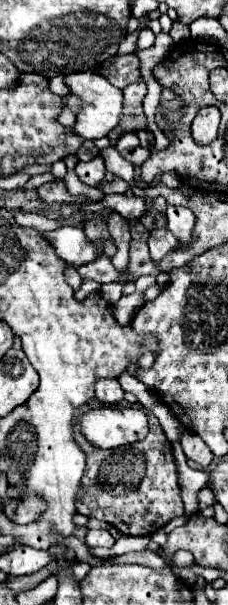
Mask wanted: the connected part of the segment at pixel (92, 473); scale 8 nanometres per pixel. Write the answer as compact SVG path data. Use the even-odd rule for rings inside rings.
M147 412L147 418L147 438L131 446L97 450L85 438L81 438L81 434L75 436L75 442L87 456L83 494L79 494L79 506L75 510L77 514L115 526L125 536L151 536L169 520L185 514L171 444L159 426L159 420L151 412Z

